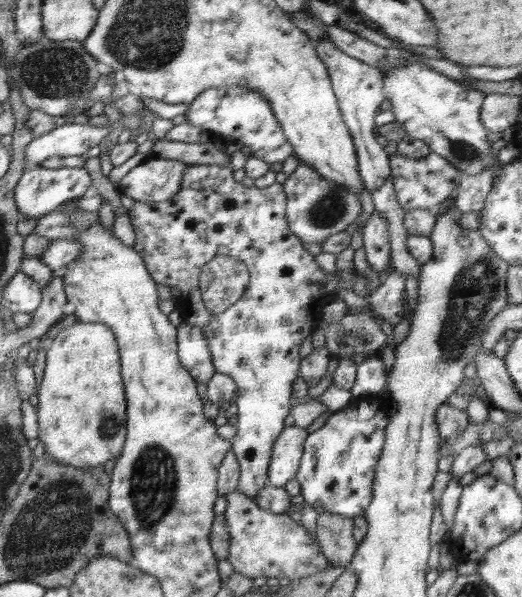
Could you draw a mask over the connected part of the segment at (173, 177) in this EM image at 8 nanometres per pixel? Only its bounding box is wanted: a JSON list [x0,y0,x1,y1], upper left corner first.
[119,156,188,202]

